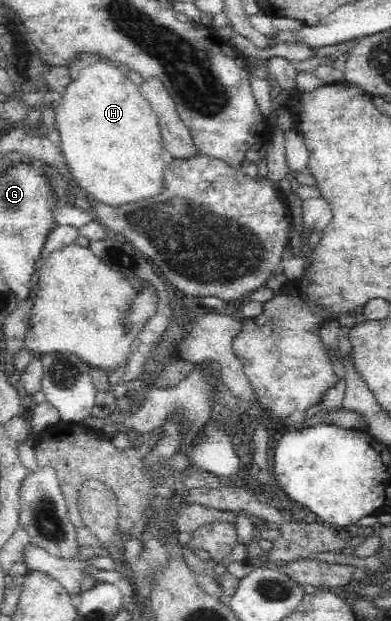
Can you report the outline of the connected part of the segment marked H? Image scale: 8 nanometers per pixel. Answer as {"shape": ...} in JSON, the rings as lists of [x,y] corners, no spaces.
{"shape":[[[96,62],[83,68],[78,80],[68,84],[63,93],[60,106],[54,108],[58,114],[57,132],[65,164],[78,186],[97,202],[115,208],[160,194],[165,186],[163,174],[167,165],[162,159],[165,147],[161,128],[149,102],[125,72],[118,72],[114,64]]]}

